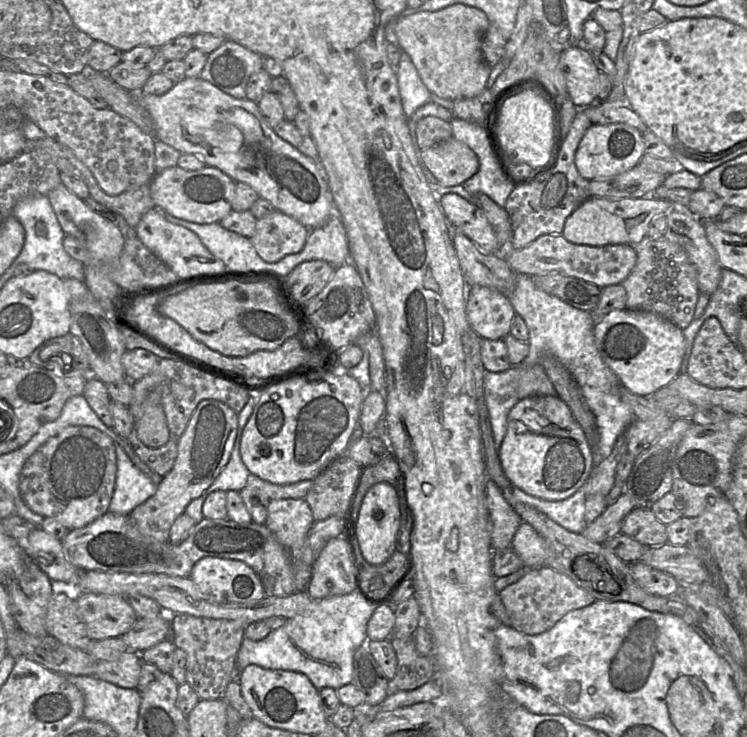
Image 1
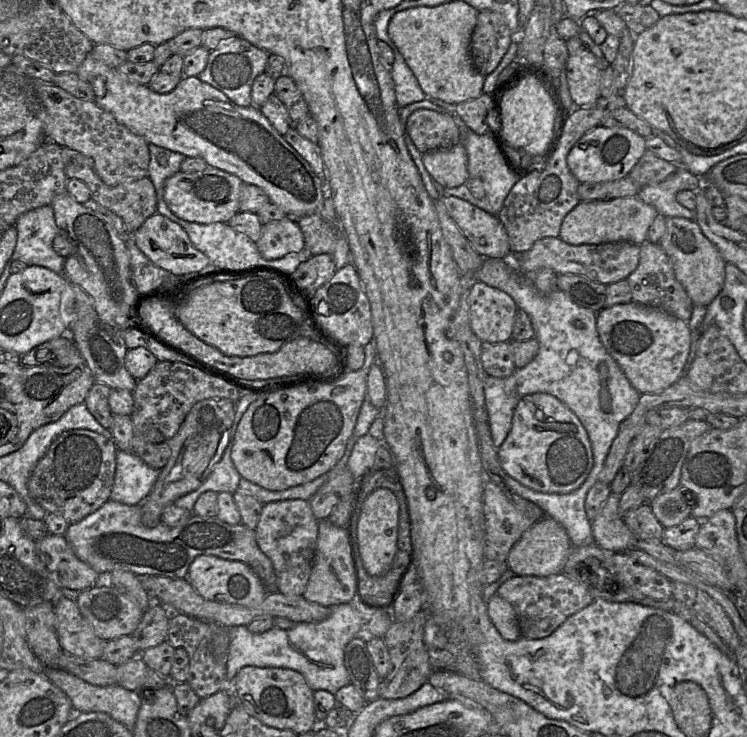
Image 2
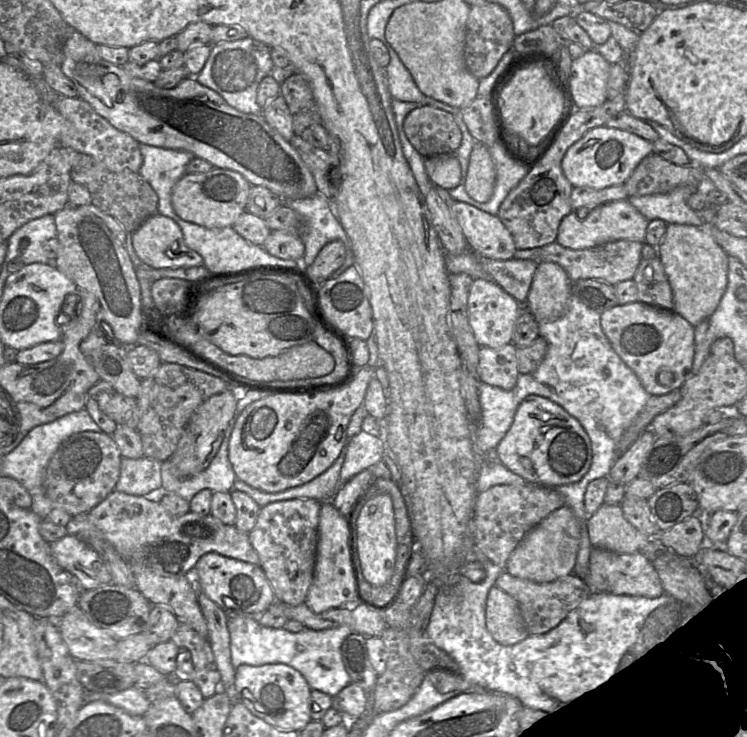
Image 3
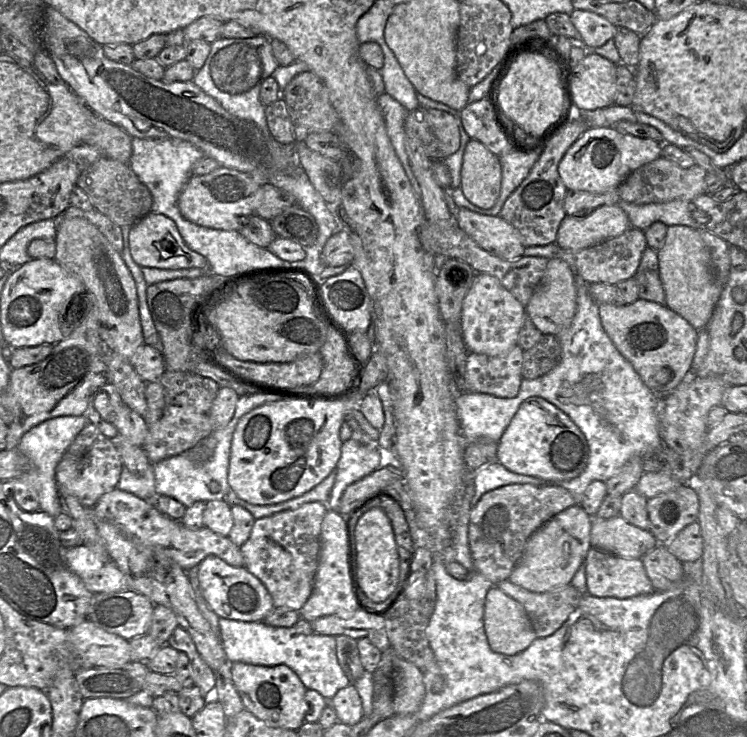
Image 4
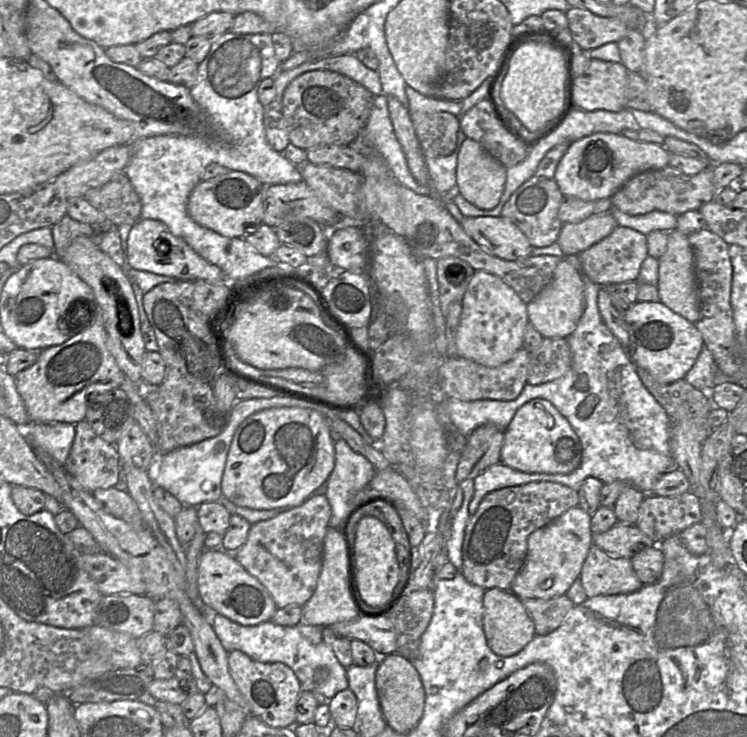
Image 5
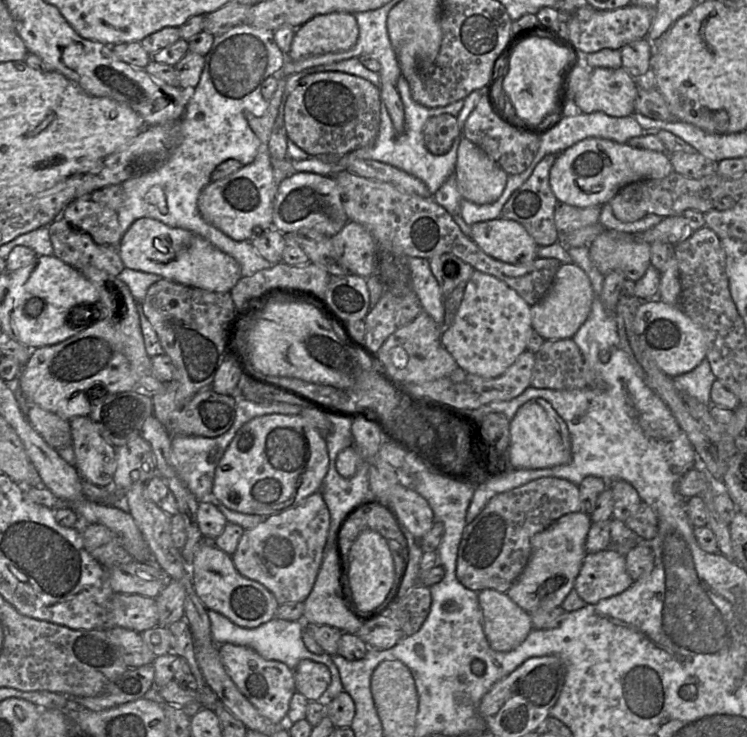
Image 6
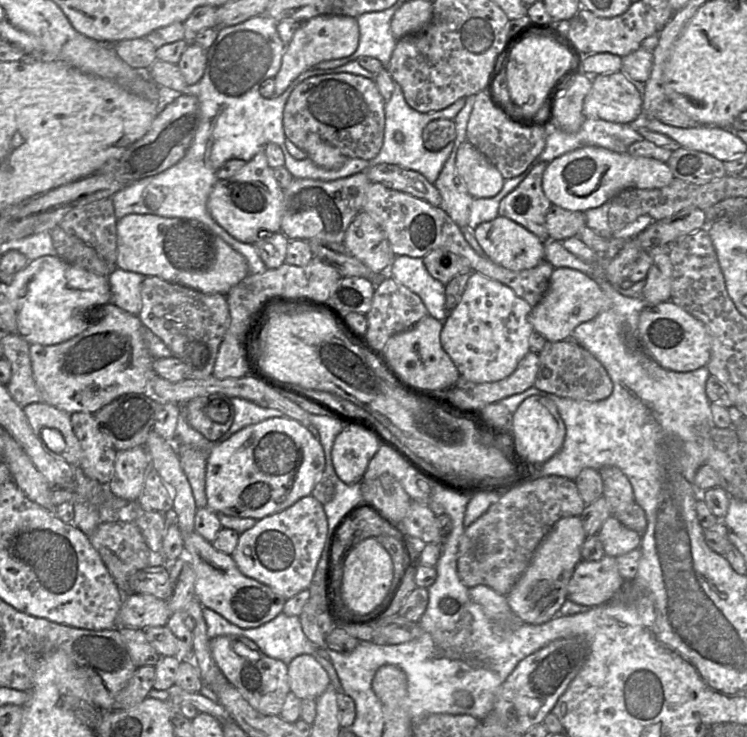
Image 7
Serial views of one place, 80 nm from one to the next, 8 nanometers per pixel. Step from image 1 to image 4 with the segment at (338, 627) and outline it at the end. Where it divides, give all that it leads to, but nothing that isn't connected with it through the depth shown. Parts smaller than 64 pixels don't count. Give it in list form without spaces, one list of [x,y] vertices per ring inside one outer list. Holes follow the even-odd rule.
[[[219,618],[219,636],[230,663],[244,662],[254,665],[287,665],[301,679],[307,689],[319,692],[325,699],[348,686],[350,680],[339,665],[336,637],[313,633],[297,633],[293,627],[273,627],[264,622],[244,622]]]

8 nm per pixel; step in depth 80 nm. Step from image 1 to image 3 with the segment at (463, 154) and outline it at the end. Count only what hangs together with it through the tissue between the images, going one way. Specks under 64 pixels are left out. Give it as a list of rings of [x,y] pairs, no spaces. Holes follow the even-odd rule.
[[[454,153],[424,158],[424,167],[434,186],[449,191],[460,184],[461,167]]]

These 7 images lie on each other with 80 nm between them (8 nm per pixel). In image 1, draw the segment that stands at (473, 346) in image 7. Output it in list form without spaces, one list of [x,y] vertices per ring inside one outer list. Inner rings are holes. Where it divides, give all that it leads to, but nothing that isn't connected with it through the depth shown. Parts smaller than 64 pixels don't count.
[[[480,285],[467,290],[465,309],[470,327],[482,339],[490,340],[503,340],[516,314],[506,293]]]

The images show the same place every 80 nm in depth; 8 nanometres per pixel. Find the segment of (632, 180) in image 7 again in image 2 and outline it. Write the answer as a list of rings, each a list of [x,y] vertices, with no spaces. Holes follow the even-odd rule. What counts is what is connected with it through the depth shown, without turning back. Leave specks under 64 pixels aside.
[[[598,125],[575,143],[566,162],[579,183],[607,182],[625,177],[645,151],[645,139],[632,130]]]

